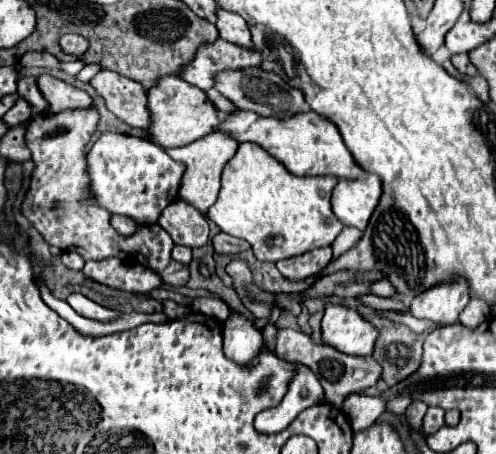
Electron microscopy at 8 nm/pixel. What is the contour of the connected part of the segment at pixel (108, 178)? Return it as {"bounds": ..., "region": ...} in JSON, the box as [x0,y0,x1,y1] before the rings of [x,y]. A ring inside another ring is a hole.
{"bounds":[87,134,184,224],"region":[[[103,134],[91,152],[87,154],[89,160],[89,174],[91,174],[91,190],[101,206],[105,206],[113,214],[123,214],[135,218],[139,224],[157,224],[165,206],[179,198],[179,184],[184,171],[181,171],[181,162],[173,160],[165,154],[165,150],[149,140],[129,136],[129,134]]]}

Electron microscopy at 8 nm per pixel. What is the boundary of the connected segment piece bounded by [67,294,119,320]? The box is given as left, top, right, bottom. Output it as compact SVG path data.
M71 294L71 296L67 298L67 302L69 302L69 306L71 306L75 312L79 312L79 314L85 316L85 318L93 318L93 320L113 320L113 318L119 316L119 312L109 310L109 308L105 308L105 306L99 306L97 302L85 298L83 294Z

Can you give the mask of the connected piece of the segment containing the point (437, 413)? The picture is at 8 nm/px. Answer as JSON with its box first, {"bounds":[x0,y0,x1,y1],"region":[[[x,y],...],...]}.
{"bounds":[423,408,445,434],"region":[[[429,408],[427,410],[427,414],[425,414],[425,418],[423,418],[423,432],[425,434],[433,434],[433,432],[437,432],[445,422],[443,422],[443,410],[441,408]]]}

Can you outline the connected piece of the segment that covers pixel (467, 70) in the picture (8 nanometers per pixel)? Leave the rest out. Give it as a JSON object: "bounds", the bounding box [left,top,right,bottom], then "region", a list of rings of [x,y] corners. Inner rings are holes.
{"bounds":[451,52,477,76],"region":[[[465,52],[465,54],[453,54],[451,56],[451,62],[453,62],[453,66],[457,66],[457,70],[459,72],[463,72],[463,74],[469,74],[469,76],[473,76],[473,74],[477,74],[477,68],[473,68],[469,62],[469,54]]]}

